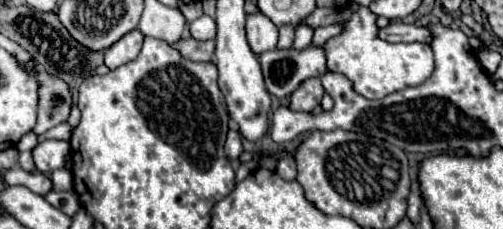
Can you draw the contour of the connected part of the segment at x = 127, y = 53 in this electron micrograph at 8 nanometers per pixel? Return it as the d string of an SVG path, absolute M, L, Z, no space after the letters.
M133 29L127 35L123 35L117 43L113 43L105 51L105 65L109 69L117 69L117 67L125 65L125 61L133 61L133 57L137 57L137 53L141 51L143 39L145 37L139 29Z

